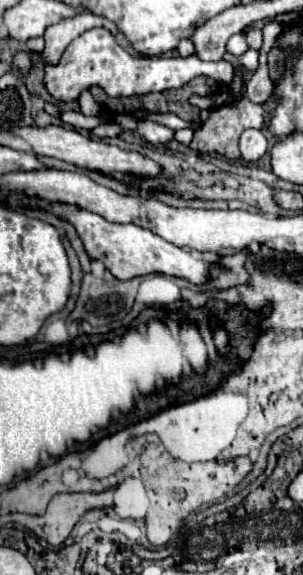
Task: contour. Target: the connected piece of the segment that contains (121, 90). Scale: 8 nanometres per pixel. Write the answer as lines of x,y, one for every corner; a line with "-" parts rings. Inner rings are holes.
91,29
73,39
55,67
45,67
45,87
59,101
75,101
83,89
91,85
101,87
109,97
145,95
153,91
167,91
183,87
193,77
207,75
221,85
227,85
233,75
233,65
227,61
205,63
197,55
183,57
131,57
107,29

